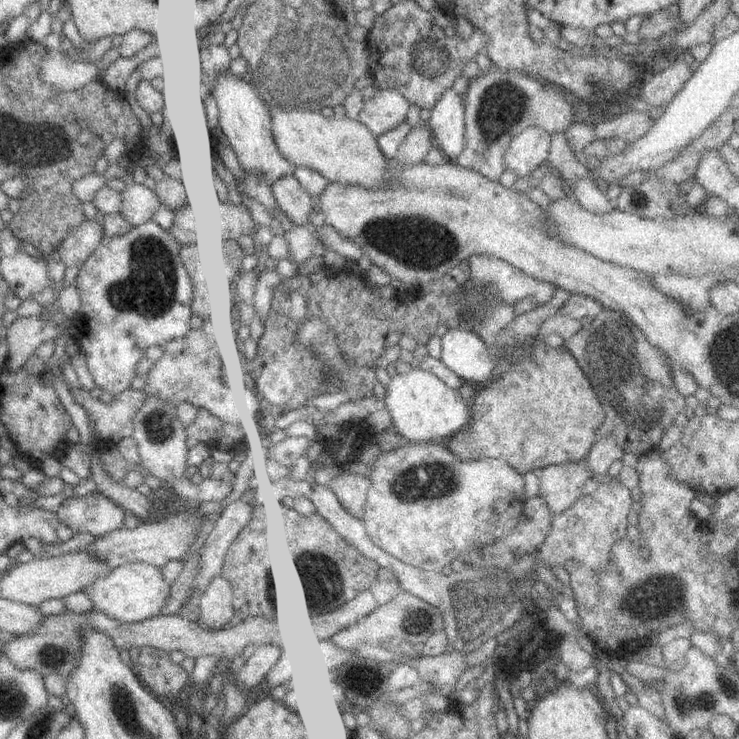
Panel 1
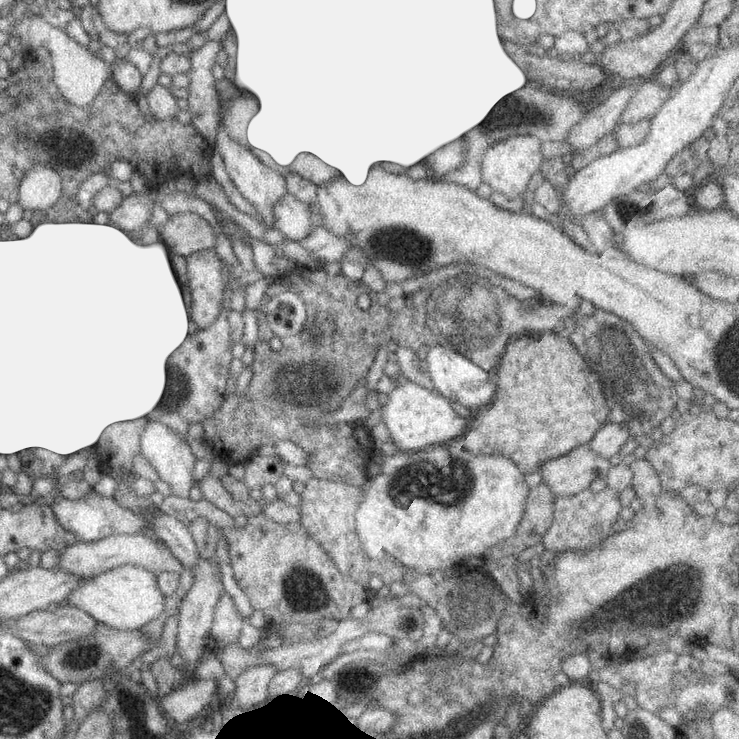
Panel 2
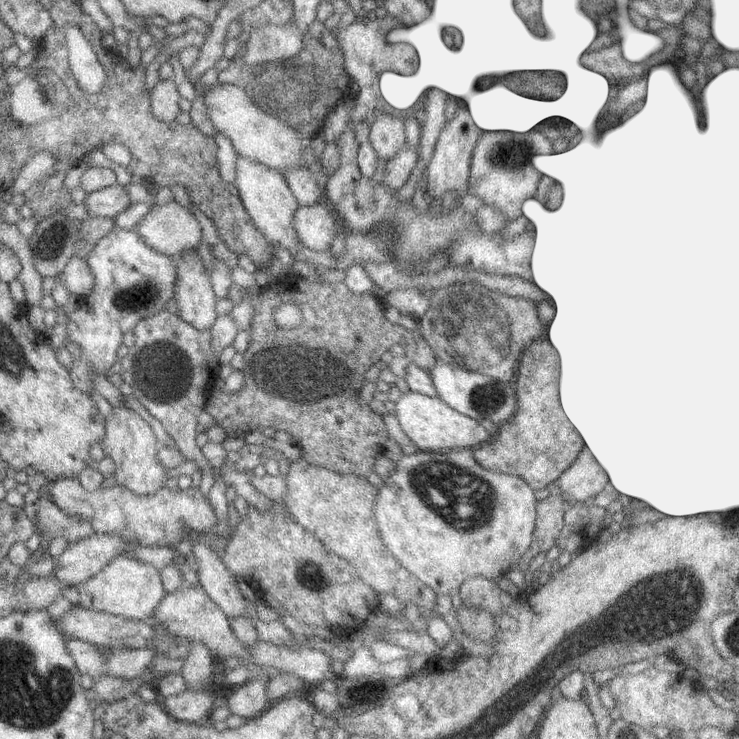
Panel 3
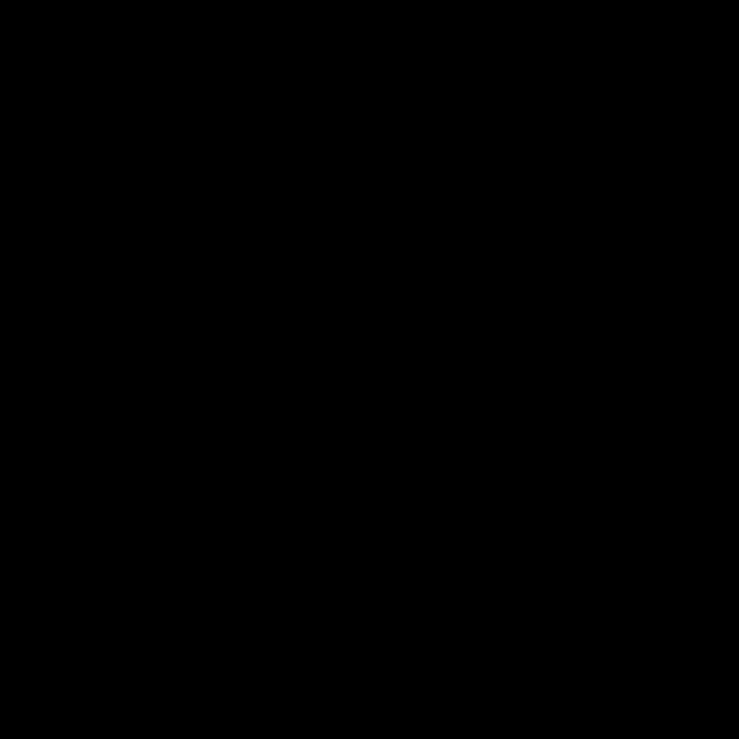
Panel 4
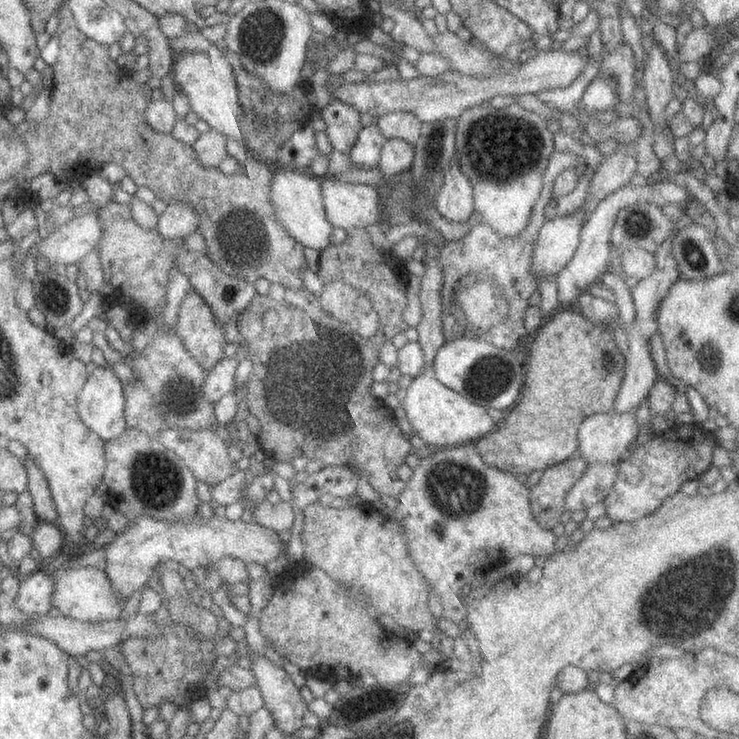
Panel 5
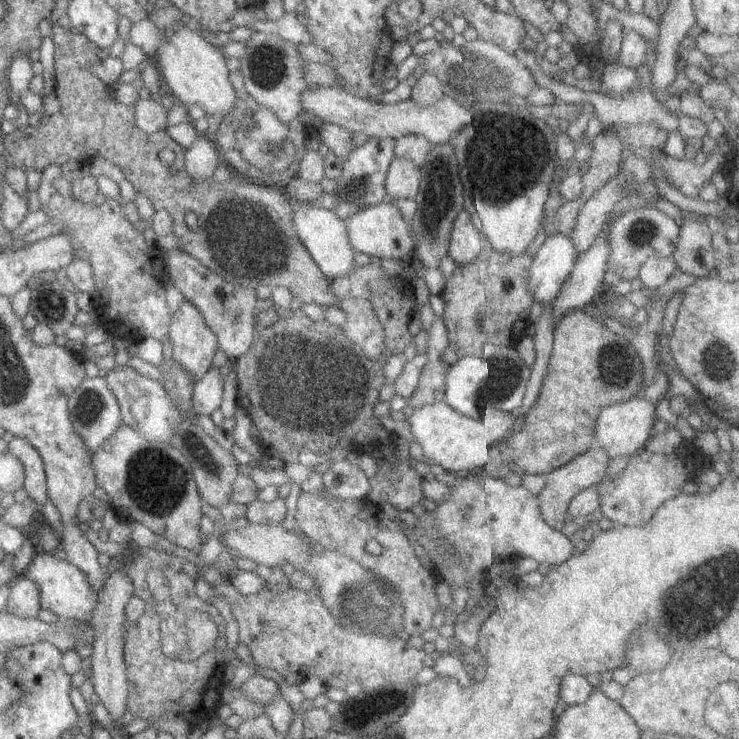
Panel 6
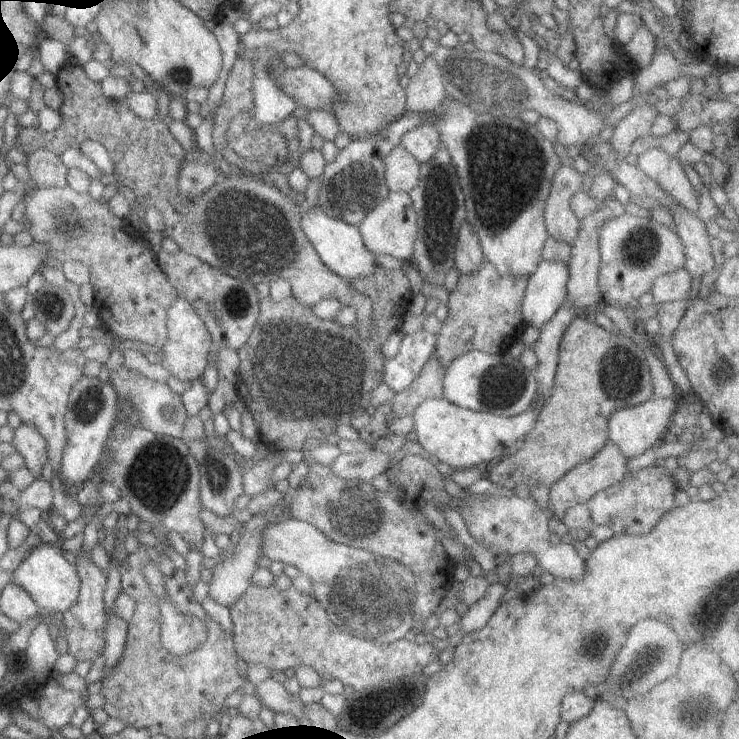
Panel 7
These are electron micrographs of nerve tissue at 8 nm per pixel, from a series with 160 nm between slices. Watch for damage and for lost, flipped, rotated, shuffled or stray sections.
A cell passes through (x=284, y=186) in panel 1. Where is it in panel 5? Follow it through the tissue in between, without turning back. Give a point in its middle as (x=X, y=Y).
(x=354, y=205)

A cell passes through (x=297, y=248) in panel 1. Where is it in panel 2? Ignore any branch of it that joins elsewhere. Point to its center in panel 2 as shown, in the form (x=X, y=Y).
(x=320, y=244)

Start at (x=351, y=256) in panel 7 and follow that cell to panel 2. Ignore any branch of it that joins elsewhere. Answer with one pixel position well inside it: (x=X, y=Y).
(x=262, y=188)

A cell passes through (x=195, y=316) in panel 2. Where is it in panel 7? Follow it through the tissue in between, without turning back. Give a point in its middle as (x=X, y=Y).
(x=185, y=353)

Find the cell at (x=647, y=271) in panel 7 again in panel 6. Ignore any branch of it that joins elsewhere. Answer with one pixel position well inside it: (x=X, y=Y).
(x=642, y=232)

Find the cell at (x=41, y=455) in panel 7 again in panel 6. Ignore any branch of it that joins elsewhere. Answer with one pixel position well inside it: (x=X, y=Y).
(x=34, y=482)

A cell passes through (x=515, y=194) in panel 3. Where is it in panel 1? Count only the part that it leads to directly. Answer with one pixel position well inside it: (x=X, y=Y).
(x=528, y=150)

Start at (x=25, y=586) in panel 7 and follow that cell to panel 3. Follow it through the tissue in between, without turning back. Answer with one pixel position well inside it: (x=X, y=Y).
(x=124, y=587)

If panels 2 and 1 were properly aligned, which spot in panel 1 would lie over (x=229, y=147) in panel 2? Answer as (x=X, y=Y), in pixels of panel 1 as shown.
(x=245, y=139)

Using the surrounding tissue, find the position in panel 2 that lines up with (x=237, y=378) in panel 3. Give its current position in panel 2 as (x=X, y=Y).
(x=246, y=395)

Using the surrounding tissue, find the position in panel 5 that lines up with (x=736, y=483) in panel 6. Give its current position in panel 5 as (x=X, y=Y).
(x=732, y=481)

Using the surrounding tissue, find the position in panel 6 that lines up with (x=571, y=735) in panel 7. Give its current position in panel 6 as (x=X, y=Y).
(x=570, y=726)

